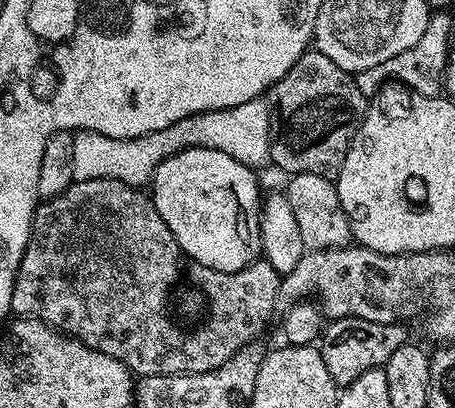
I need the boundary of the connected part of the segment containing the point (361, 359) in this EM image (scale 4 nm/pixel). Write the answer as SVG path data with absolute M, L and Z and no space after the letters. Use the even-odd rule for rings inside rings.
M345 317L339 321L330 321L323 328L320 338L320 348L324 367L328 367L328 375L340 386L352 383L364 371L381 369L386 366L388 359L402 345L407 344L406 329L402 323L389 325L388 323L372 323L368 319L359 317Z

